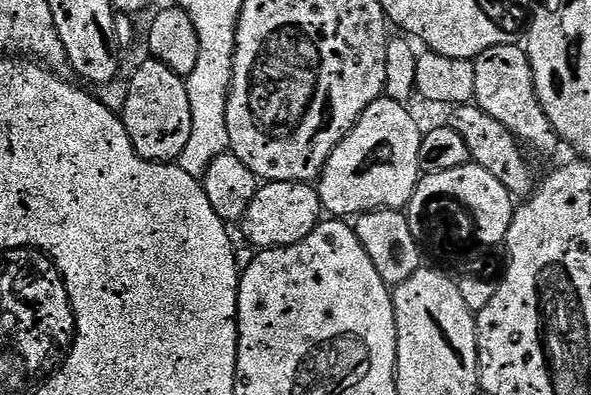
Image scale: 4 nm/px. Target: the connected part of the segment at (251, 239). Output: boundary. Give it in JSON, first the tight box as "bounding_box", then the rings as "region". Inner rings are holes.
{"bounding_box":[241,180,324,249],"region":[[[268,180],[260,183],[257,194],[253,194],[253,202],[249,202],[249,210],[245,210],[241,227],[247,235],[246,243],[256,249],[284,248],[301,242],[301,238],[309,238],[324,216],[319,189],[314,183]]]}

